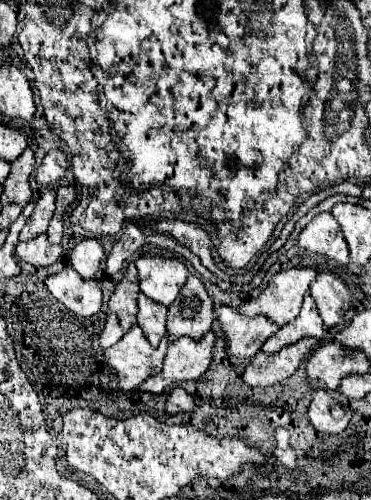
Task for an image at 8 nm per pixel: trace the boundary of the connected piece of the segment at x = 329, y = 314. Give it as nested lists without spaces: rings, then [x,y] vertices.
[[[321,272],[311,284],[309,294],[315,298],[319,314],[327,328],[343,324],[345,314],[351,308],[351,292],[343,278],[335,276],[333,272]]]

